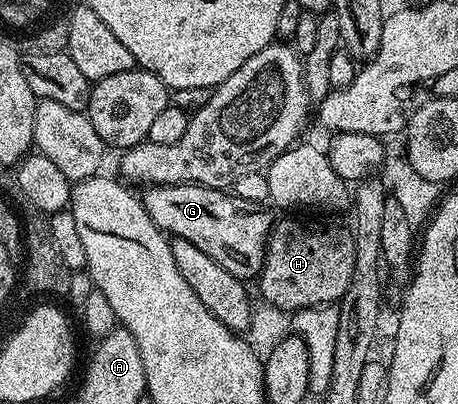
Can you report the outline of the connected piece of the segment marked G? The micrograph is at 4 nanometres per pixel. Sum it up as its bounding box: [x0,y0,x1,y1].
[142,186,274,280]

